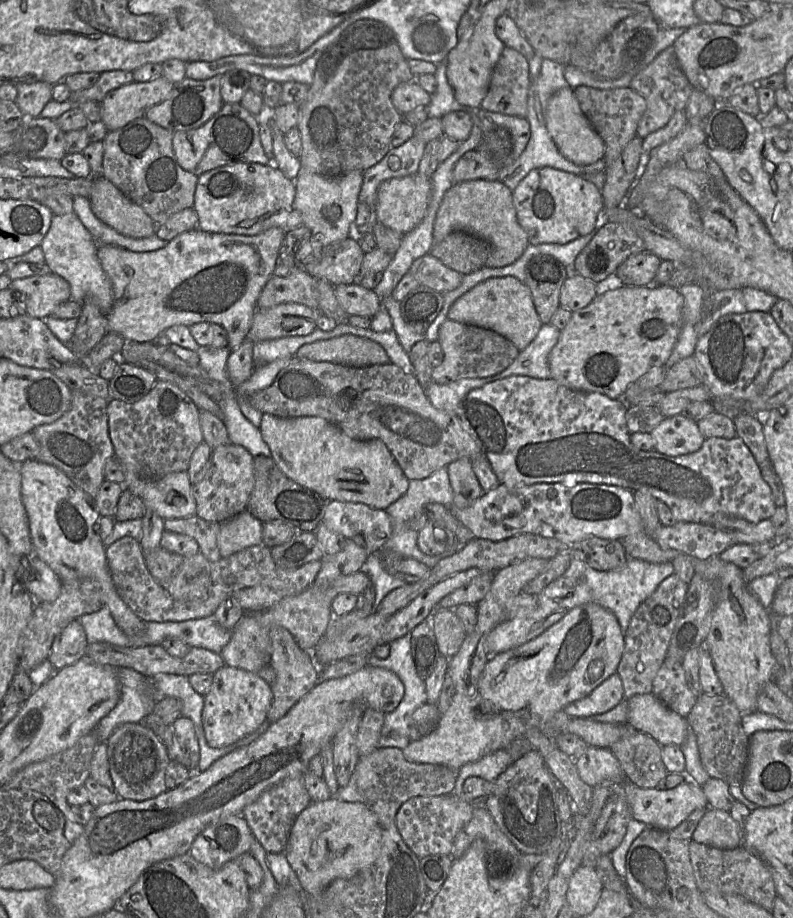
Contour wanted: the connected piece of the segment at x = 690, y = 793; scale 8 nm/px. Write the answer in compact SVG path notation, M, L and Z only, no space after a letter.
M684 770L678 773L685 777L685 782L667 790L658 790L657 788L647 789L639 788L629 782L620 785L620 791L615 791L612 796L624 795L630 805L632 818L644 822L648 827L659 830L672 831L681 822L683 822L694 810L708 809L707 798L700 785L693 782L694 777Z

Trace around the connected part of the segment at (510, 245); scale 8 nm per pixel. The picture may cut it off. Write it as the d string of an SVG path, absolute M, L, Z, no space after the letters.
M470 180L453 185L446 191L434 222L434 243L455 231L479 237L491 246L486 267L504 267L522 256L529 245L528 235L517 220L512 191L501 181Z

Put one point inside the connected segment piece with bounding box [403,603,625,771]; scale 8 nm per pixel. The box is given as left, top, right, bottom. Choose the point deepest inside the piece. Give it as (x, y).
(520, 689)

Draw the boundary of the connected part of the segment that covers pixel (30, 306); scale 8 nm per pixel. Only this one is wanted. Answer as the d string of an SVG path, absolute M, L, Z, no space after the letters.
M55 273L14 279L8 288L24 293L23 312L39 319L51 316L57 307L69 301L71 292L67 280Z

